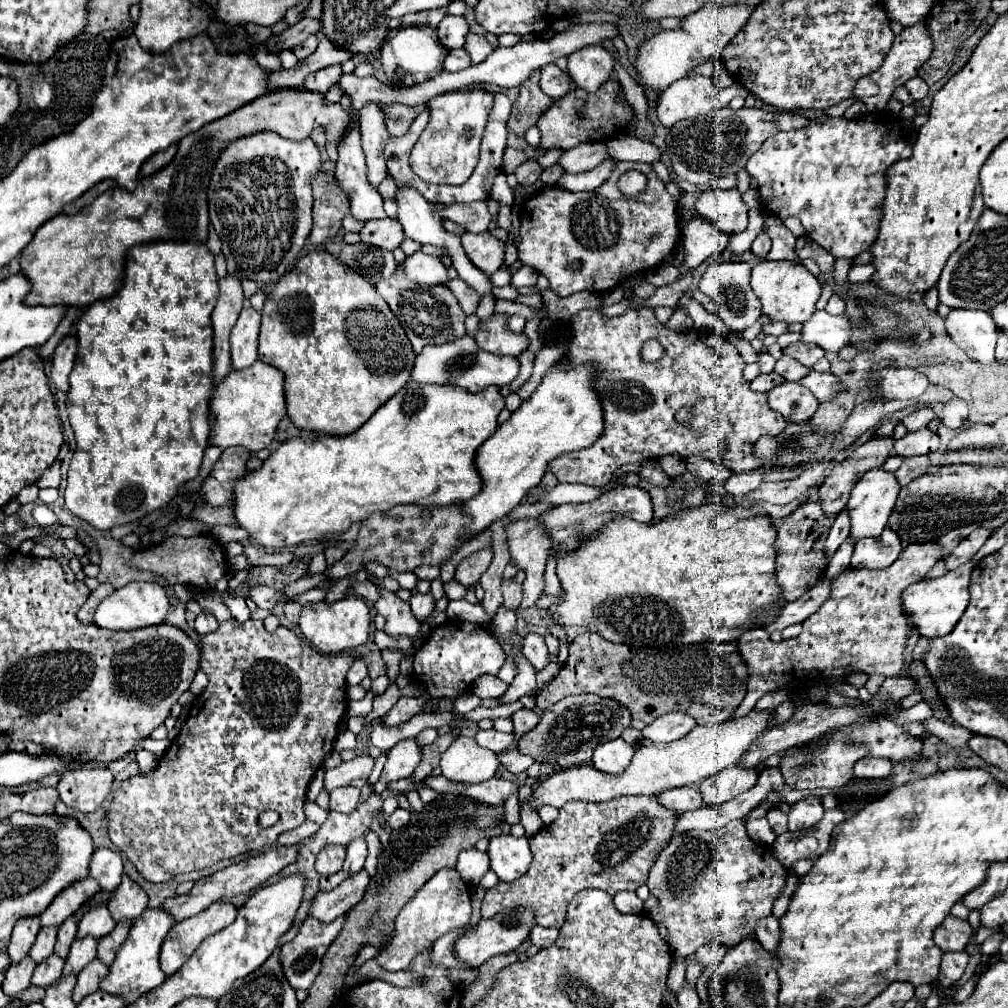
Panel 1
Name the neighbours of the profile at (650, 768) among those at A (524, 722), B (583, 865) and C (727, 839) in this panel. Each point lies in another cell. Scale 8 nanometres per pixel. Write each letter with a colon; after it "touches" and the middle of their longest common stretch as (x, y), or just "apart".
A: apart
B: touches (605, 801)
C: apart

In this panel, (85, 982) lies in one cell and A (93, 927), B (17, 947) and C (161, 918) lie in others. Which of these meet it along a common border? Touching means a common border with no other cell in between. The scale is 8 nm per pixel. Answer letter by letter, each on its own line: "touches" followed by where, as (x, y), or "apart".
A: apart
B: apart
C: touches (103, 977)

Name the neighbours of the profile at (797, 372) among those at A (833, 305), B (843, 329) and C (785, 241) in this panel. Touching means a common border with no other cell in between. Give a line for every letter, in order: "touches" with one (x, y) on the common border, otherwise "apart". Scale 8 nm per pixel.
A: apart
B: apart
C: apart

